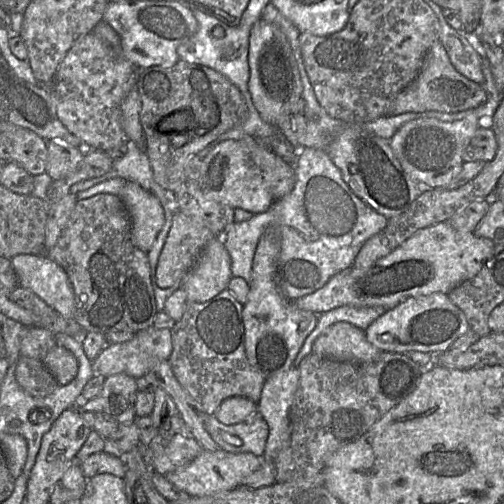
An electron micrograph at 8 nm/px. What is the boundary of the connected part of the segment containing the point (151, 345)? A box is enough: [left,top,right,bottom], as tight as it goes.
[94,327,173,380]

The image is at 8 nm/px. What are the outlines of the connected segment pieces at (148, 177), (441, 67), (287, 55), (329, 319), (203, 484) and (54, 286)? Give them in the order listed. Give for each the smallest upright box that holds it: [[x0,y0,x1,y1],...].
[[70,139,183,312],[389,41,487,115],[248,18,304,127],[293,305,387,368],[166,449,261,496],[11,255,75,318]]

